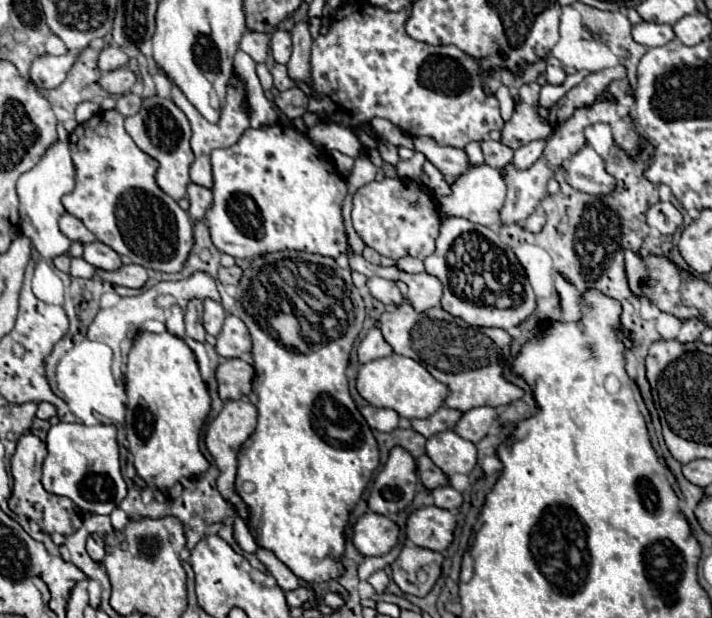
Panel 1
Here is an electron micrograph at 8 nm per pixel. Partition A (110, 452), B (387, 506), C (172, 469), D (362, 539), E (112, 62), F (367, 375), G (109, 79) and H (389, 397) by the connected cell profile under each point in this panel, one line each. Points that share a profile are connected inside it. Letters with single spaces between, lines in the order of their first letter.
A
B
C
D
E
F H
G

